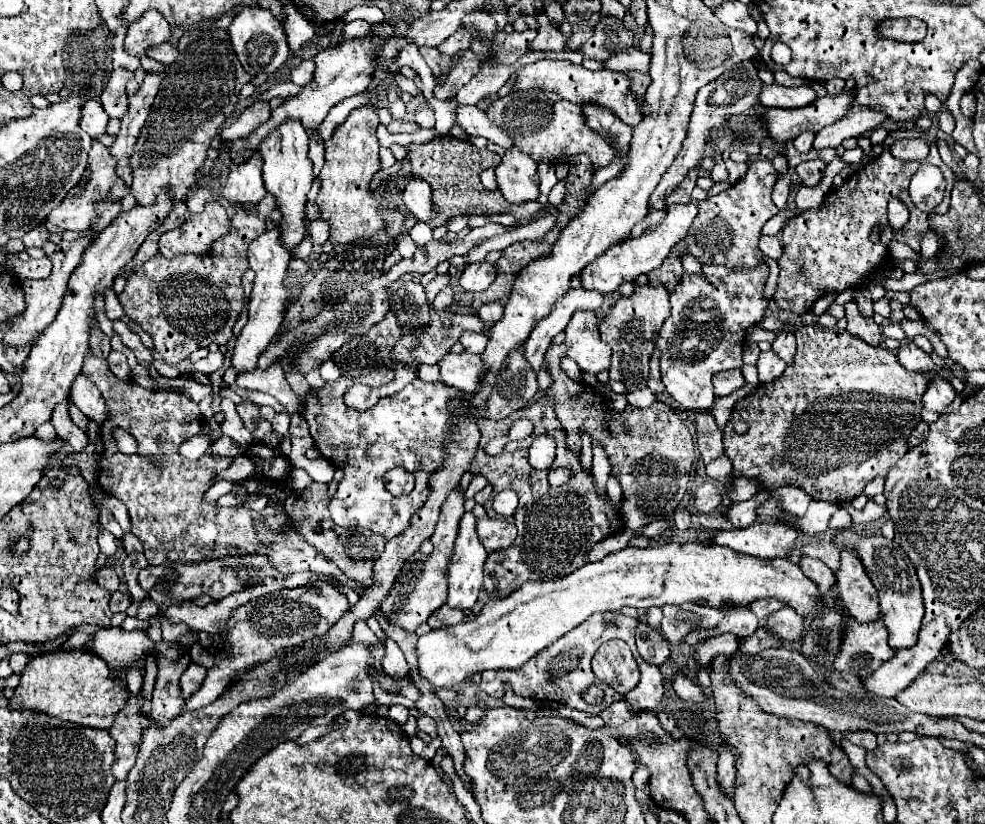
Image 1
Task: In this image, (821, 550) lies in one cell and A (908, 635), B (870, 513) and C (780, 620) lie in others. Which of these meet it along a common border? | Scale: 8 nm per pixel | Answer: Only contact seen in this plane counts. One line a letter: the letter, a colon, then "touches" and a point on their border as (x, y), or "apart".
A: touches (836, 545)
B: apart
C: apart

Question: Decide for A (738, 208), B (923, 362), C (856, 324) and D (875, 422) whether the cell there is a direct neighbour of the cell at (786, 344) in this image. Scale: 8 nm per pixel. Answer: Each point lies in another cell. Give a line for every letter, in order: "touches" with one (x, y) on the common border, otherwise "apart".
A: apart
B: apart
C: apart
D: touches (796, 350)

